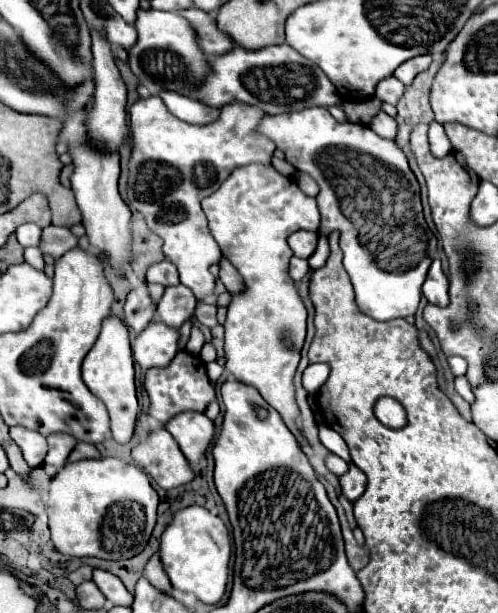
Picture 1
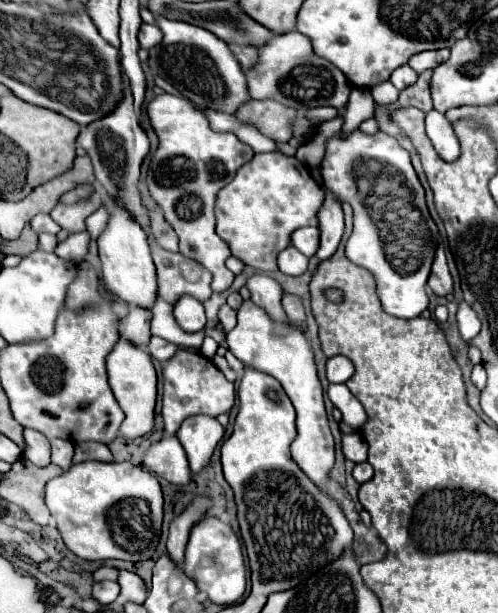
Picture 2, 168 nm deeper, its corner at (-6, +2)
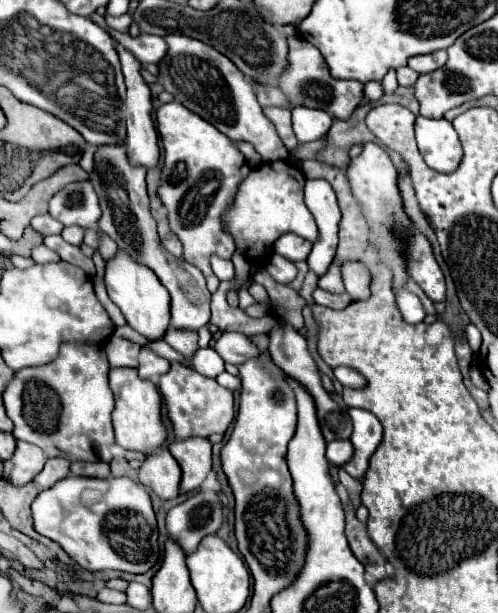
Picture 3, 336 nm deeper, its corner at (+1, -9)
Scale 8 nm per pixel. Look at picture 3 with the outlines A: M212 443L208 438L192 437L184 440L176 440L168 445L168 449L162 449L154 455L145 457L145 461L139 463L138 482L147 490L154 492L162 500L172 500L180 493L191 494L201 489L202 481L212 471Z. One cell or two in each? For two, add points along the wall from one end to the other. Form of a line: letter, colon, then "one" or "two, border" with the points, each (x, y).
A: two, border (168, 449), (179, 466), (180, 479), (178, 490), (180, 492)

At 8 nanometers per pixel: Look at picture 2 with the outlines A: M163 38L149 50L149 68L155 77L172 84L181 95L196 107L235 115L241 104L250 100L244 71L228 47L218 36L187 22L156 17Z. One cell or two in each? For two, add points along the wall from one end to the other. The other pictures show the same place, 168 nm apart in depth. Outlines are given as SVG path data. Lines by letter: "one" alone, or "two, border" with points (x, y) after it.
A: one

